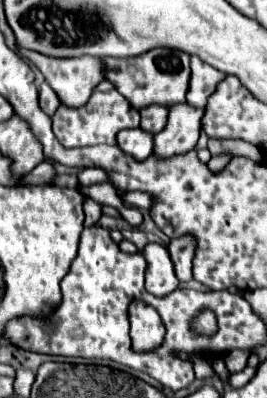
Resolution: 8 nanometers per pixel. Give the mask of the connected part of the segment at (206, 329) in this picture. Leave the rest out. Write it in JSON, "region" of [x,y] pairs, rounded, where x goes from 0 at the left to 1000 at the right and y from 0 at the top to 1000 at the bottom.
{"region":[[[757,779],[742,784],[734,799],[719,799],[719,814],[712,814],[712,829],[727,829],[727,839],[801,839],[813,832],[813,807],[801,786],[790,779]]]}

